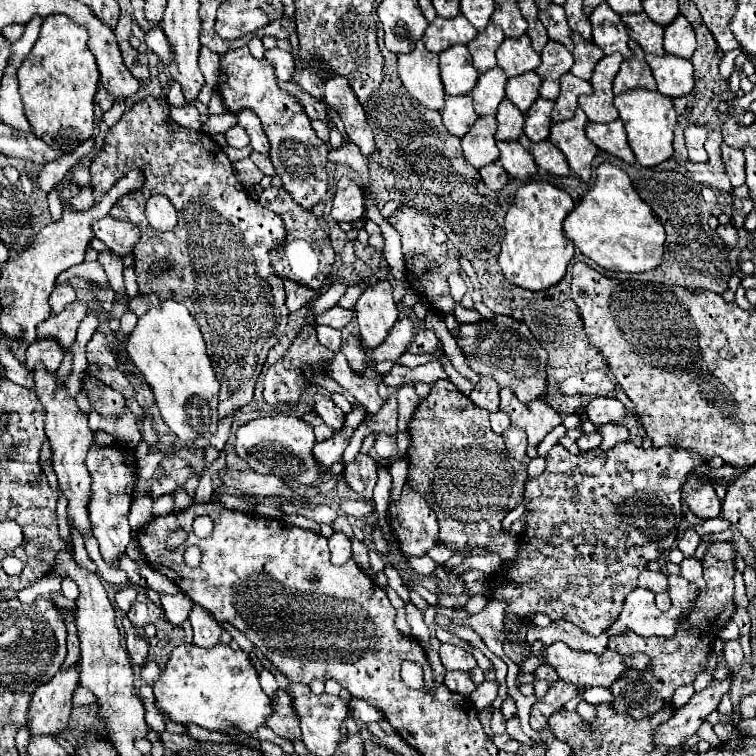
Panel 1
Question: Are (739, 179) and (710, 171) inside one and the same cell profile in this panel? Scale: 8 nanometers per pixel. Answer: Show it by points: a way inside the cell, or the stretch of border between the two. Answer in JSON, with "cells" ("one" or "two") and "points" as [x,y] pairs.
{"cells":"two","points":[[724,143],[721,146],[722,161],[725,167],[725,172],[727,173],[729,180],[731,181],[732,187]]}

